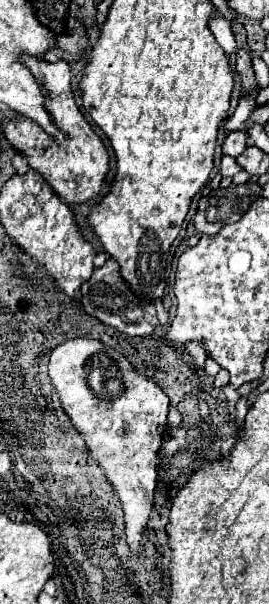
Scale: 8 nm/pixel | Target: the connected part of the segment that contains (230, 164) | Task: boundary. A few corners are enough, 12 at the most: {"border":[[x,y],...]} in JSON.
{"border":[[223,155],[219,173],[233,177],[241,171],[237,161]]}

